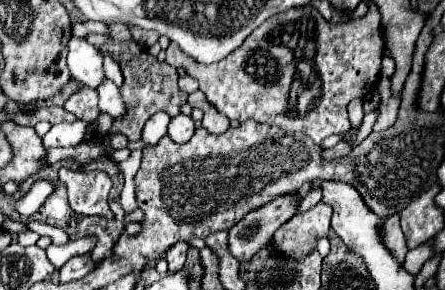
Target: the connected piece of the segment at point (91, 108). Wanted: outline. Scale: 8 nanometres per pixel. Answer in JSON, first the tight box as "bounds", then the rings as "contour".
{"bounds":[64,87,98,121],"contour":[[[84,87],[64,103],[64,109],[76,115],[76,119],[80,121],[92,121],[98,117],[98,93],[94,89]]]}

